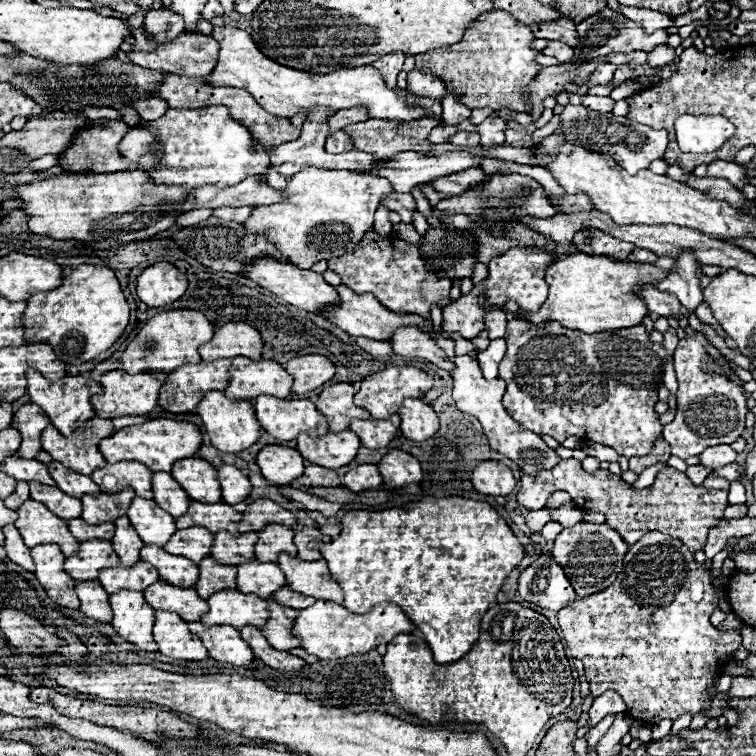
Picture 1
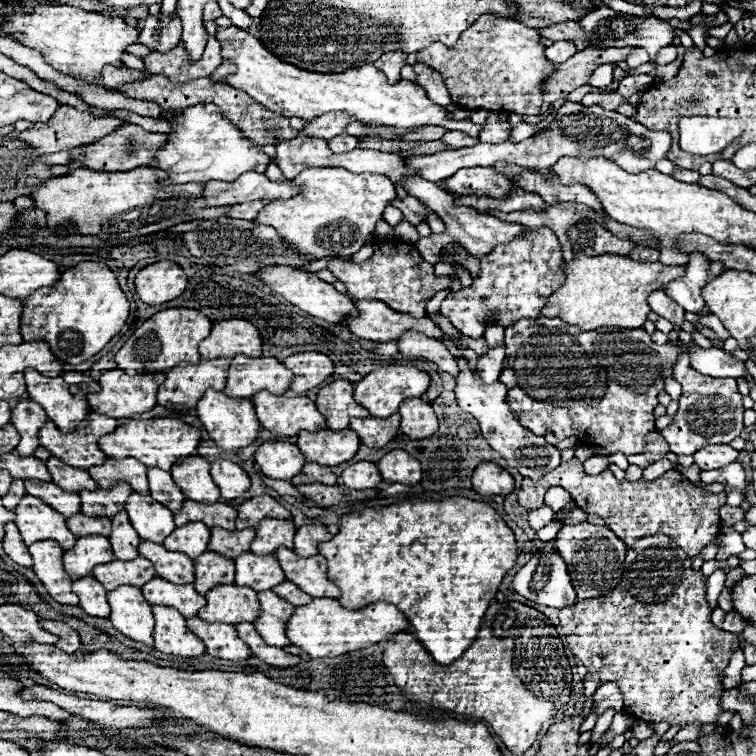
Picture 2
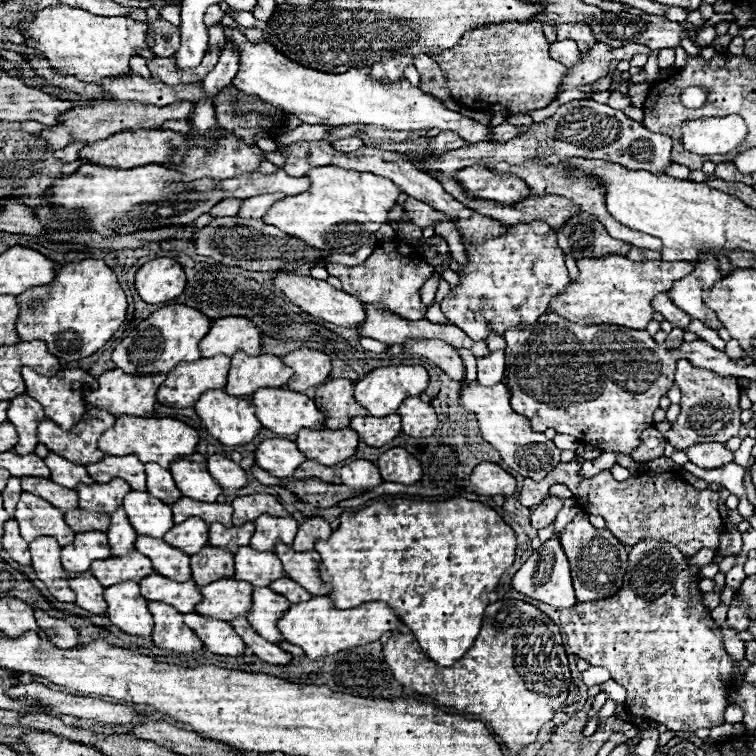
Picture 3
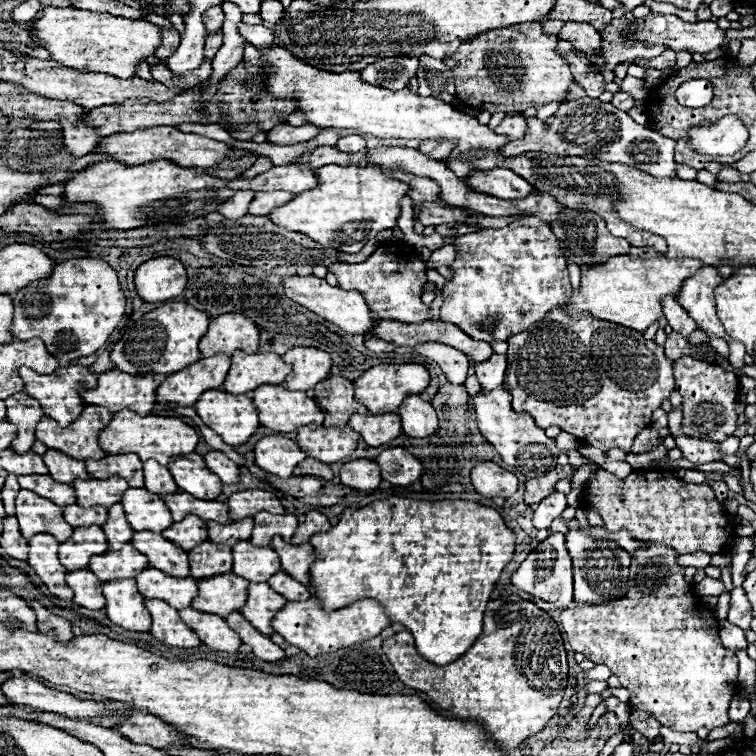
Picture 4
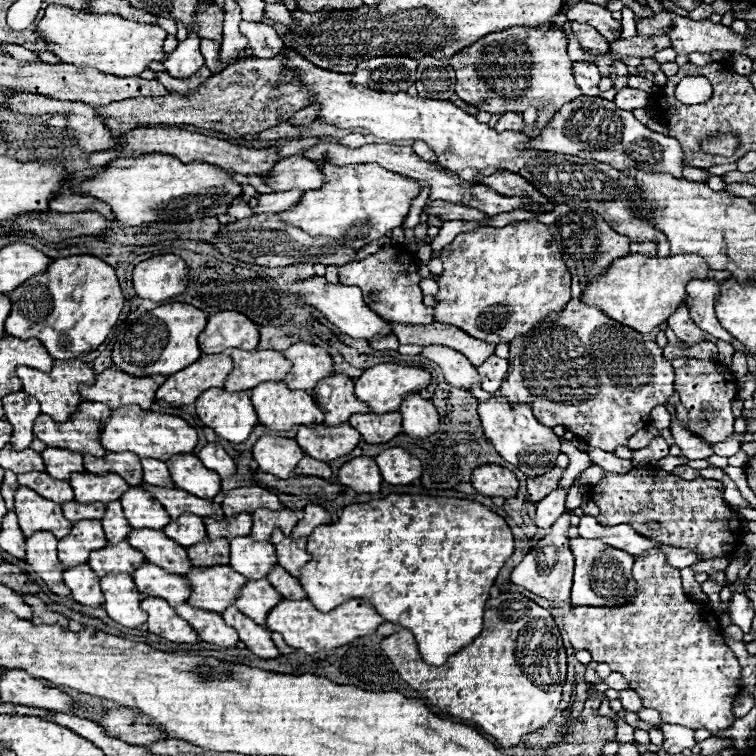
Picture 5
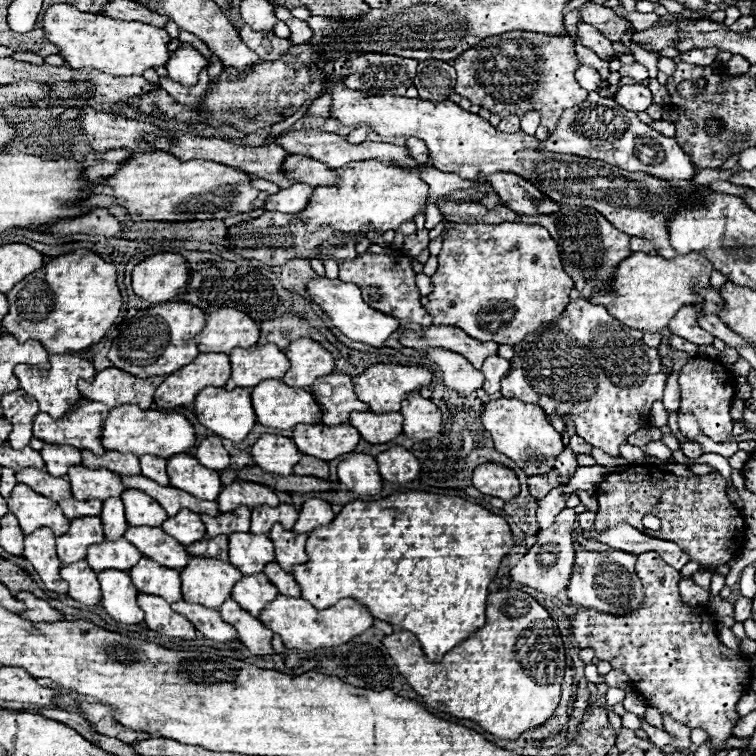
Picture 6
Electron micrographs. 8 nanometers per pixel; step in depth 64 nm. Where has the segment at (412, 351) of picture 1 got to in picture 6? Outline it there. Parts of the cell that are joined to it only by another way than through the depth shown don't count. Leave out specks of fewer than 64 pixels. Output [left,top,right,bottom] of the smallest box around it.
[426,350,484,396]

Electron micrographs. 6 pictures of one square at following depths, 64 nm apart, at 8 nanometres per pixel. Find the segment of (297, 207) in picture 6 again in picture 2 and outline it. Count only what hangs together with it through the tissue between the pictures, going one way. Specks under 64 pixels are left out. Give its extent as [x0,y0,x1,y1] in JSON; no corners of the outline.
[224,200,266,220]

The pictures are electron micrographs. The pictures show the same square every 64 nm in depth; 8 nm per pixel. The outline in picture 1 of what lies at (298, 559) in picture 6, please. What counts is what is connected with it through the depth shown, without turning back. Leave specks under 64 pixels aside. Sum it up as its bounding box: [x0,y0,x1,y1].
[278,554,344,602]

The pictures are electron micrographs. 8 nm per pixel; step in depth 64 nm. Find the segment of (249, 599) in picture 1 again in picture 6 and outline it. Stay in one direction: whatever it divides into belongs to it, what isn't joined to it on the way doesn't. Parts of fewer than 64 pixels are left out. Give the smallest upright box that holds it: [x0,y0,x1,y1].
[180,558,240,610]

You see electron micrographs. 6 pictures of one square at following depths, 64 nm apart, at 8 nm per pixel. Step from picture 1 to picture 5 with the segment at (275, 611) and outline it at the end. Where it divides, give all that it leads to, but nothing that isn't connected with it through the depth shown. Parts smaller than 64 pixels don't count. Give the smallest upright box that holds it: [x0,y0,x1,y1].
[236,578,282,626]

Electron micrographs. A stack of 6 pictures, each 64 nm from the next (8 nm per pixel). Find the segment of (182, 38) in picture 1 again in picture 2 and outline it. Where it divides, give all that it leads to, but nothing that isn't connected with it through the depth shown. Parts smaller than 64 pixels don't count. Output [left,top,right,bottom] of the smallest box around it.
[142,36,222,82]

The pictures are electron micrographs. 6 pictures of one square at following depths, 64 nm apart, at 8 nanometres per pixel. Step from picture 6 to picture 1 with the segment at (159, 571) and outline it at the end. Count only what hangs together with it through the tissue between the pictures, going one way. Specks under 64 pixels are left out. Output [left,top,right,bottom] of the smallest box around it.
[144,580,208,622]

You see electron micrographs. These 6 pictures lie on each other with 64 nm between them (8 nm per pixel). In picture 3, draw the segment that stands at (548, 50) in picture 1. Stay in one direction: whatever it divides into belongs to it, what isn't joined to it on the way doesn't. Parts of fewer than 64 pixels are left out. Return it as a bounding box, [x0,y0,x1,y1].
[550,40,580,66]

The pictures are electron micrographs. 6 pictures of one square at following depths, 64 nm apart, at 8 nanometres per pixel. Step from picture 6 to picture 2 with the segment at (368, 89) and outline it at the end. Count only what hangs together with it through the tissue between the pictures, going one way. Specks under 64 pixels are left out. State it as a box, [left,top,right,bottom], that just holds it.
[374,52,406,82]

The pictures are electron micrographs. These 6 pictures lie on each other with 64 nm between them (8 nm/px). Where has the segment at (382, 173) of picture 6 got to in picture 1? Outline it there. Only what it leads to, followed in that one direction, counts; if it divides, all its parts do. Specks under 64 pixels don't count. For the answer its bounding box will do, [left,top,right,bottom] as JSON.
[242,168,392,270]

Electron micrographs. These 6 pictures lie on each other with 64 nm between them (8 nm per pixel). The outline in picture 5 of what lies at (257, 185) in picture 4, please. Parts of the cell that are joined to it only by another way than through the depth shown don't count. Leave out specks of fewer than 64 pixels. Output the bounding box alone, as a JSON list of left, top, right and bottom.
[262,156,324,192]

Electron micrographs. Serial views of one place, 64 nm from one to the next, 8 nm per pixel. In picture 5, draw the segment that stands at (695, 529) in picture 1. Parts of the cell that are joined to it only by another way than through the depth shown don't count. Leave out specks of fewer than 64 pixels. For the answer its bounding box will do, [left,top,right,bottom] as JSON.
[526,468,742,560]

